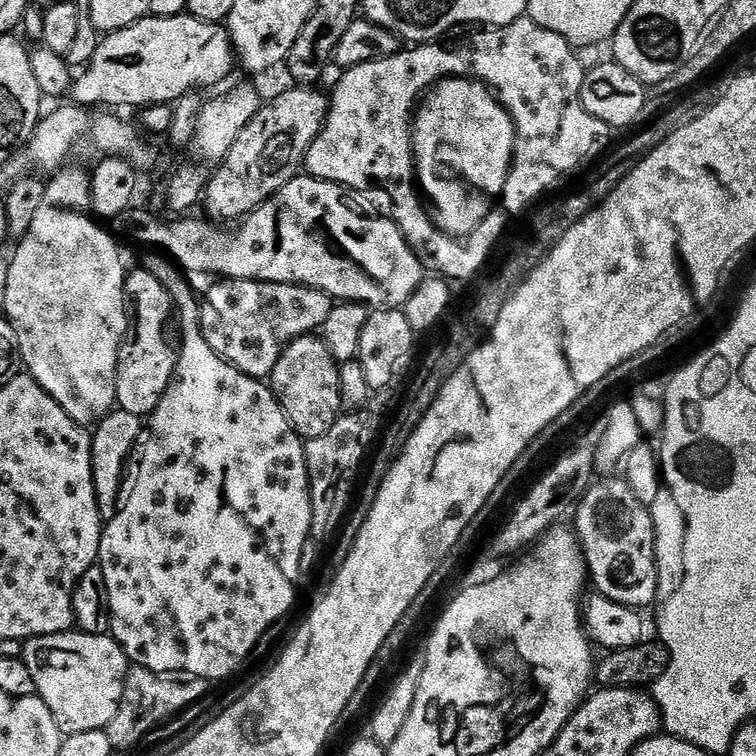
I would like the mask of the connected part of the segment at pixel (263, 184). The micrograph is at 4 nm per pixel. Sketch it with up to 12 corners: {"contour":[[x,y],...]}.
{"contour":[[329,97],[265,103],[211,173],[207,215],[239,221],[301,175]]}

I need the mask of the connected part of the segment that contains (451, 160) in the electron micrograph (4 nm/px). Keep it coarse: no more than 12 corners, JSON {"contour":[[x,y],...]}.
{"contour":[[467,78],[414,113],[437,226],[469,236],[503,197],[512,116]]}

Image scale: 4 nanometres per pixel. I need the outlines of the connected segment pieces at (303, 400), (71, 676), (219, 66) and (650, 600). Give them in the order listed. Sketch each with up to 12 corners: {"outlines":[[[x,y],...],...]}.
{"outlines":[[[319,335],[286,345],[270,387],[305,442],[342,414],[340,365]],[[111,635],[23,641],[65,737],[107,729],[130,667]],[[153,16],[101,39],[71,99],[171,105],[234,68],[223,23]],[[597,481],[574,530],[595,591],[659,597],[656,526],[627,481]]]}

